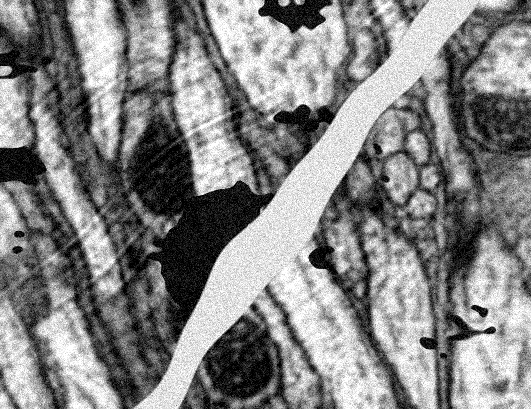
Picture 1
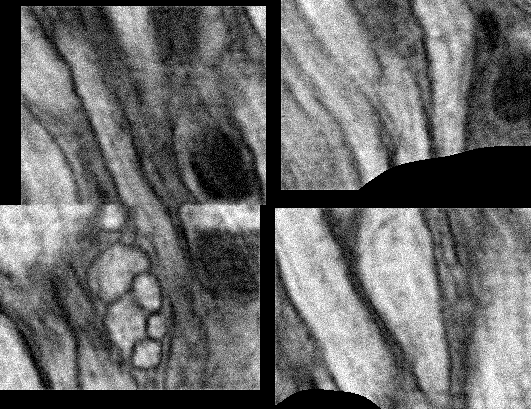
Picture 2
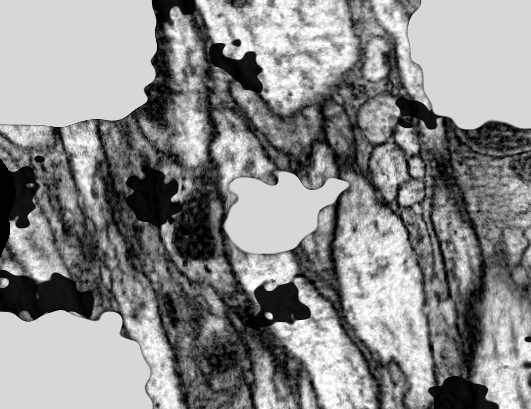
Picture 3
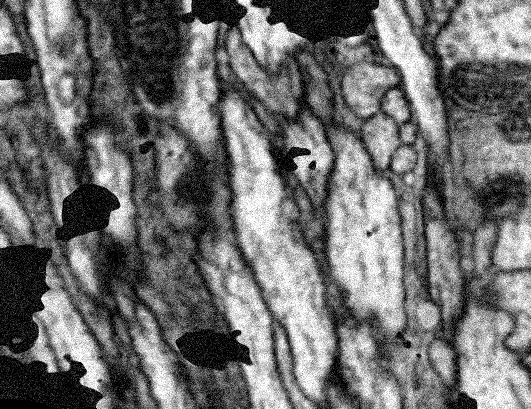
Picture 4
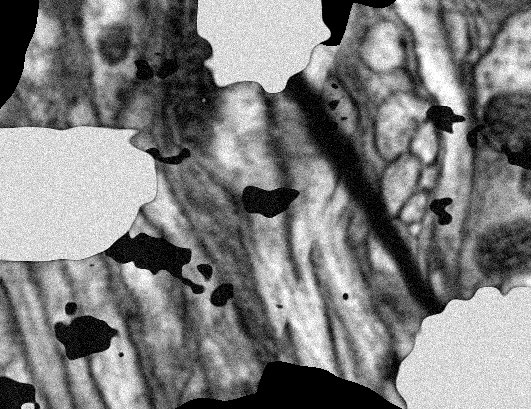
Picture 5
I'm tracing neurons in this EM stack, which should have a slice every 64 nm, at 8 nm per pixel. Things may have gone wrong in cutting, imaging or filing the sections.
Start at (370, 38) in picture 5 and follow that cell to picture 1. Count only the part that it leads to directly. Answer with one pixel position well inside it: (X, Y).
(363, 66)

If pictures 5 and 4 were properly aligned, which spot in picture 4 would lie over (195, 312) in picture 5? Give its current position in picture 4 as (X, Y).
(146, 312)

